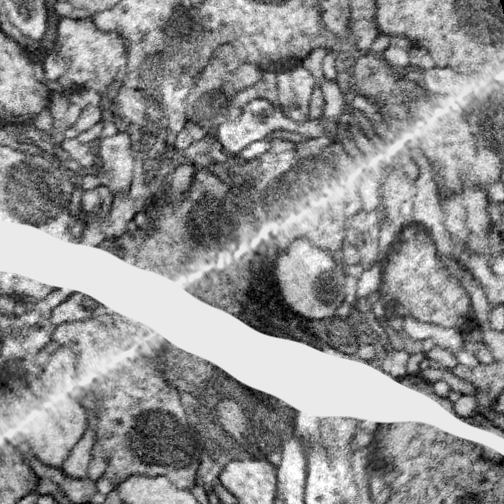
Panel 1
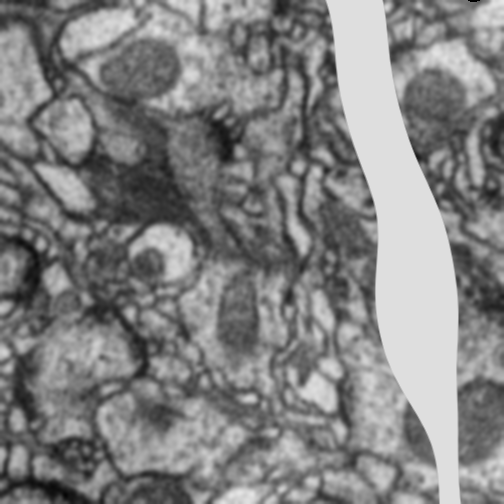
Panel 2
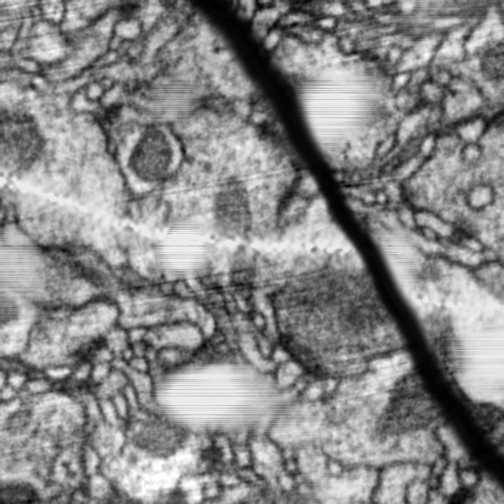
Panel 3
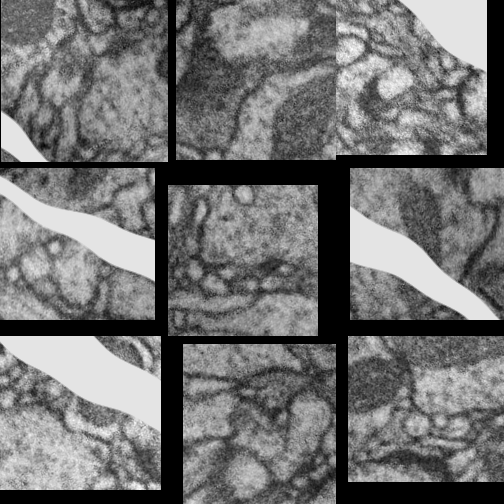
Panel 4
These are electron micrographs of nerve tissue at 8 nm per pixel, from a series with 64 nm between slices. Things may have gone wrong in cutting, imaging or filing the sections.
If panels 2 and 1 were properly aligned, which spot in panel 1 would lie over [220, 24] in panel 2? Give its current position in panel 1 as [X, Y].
[73, 414]

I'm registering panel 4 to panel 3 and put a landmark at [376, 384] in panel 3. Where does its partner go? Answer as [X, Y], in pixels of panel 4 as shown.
[254, 135]

